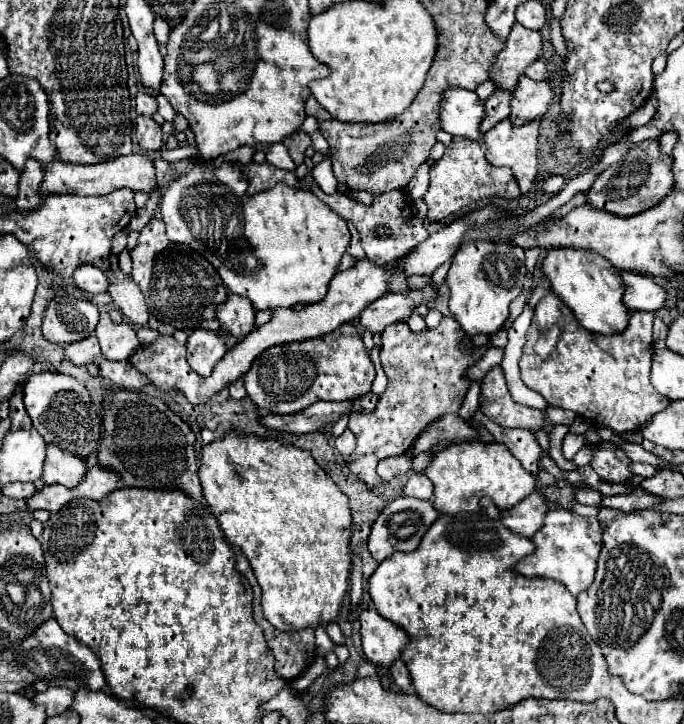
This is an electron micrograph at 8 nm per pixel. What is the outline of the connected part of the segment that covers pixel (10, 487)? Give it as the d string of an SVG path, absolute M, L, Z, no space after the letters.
M15 482L15 484L7 484L3 488L3 494L11 496L11 498L31 498L35 494L35 486L31 482L27 482L27 484Z

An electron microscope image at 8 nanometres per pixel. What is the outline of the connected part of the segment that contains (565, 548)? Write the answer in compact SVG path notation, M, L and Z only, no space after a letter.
M549 510L543 528L533 536L535 542L535 554L523 558L515 570L527 578L545 578L545 580L557 580L573 596L579 596L583 590L587 590L595 580L595 568L597 558L603 548L601 540L601 526L595 516L579 518L573 516L569 510Z

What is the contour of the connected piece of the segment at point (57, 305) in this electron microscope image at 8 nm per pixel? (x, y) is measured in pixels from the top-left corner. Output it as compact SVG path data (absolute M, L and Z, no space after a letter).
M55 296L53 300L49 300L47 308L45 308L45 314L43 314L43 336L49 340L49 342L55 342L55 344L71 344L71 342L77 342L77 340L85 340L87 336L93 334L95 326L99 322L99 310L93 302L89 300L77 300L73 296Z

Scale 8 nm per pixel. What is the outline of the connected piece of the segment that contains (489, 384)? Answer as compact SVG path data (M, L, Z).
M499 366L493 368L481 382L479 410L483 410L493 422L507 426L507 428L539 430L543 426L541 410L513 402Z

